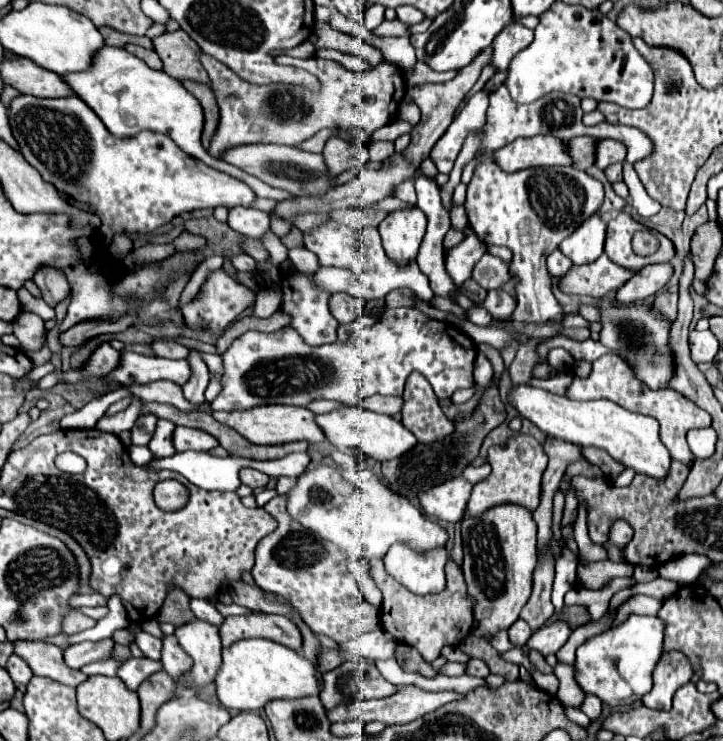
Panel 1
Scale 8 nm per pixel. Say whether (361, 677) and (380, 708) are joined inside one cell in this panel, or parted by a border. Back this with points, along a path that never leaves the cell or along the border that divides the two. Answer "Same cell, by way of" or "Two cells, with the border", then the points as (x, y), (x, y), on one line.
Two cells, with the border (326, 712), (332, 711), (335, 707), (341, 705), (349, 705), (349, 703), (353, 703), (357, 699), (370, 700), (390, 697), (400, 688)

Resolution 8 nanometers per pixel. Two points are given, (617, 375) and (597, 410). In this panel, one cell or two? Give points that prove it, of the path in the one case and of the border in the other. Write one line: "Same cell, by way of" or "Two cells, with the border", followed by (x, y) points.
Two cells, with the border (564, 396), (577, 401), (594, 401), (599, 399), (614, 401), (617, 405), (621, 405), (621, 407), (629, 411), (642, 413), (655, 419)

